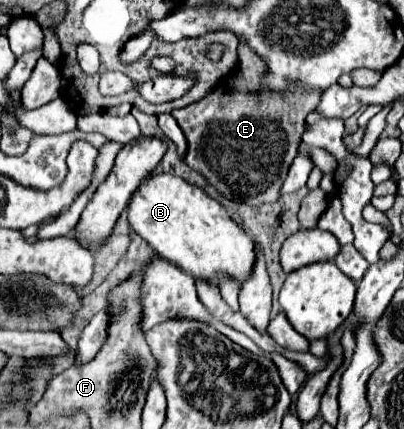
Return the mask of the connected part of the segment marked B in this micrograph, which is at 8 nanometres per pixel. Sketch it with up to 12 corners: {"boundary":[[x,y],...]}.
{"boundary":[[142,181],[132,229],[220,289],[252,277],[254,239],[196,185]]}

